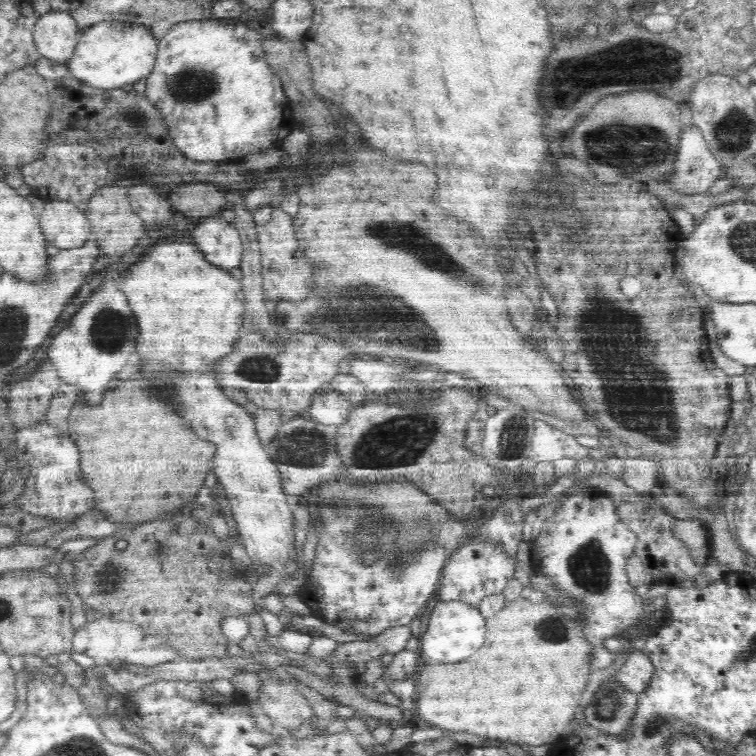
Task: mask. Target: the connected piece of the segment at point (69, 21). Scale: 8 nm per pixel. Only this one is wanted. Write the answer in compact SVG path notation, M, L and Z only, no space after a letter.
M52 11L38 17L33 29L33 41L41 57L66 64L81 33L77 22L68 12Z

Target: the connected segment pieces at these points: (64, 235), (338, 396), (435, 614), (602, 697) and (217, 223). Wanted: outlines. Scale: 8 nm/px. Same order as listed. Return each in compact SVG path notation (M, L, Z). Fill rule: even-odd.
M58 199L47 201L38 217L46 241L56 248L78 248L94 237L85 211L71 202Z
M331 388L326 391L318 390L308 410L316 422L340 428L346 426L345 422L352 408L344 394Z
M440 601L430 614L427 630L420 639L426 662L462 662L474 654L486 638L486 618L478 608L460 601Z
M613 677L608 679L584 708L586 724L606 735L623 735L636 714L638 697Z
M217 215L201 219L192 228L192 242L210 264L224 270L238 269L243 244L234 224Z

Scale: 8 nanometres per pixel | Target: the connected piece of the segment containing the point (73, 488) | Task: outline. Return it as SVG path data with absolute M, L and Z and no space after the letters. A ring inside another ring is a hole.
M45 420L34 422L16 434L18 461L26 466L18 472L24 472L25 490L14 500L19 503L19 510L32 516L53 518L56 522L67 522L90 512L95 508L94 492L84 484L80 472L80 450L68 436L58 436L58 431L50 427Z

